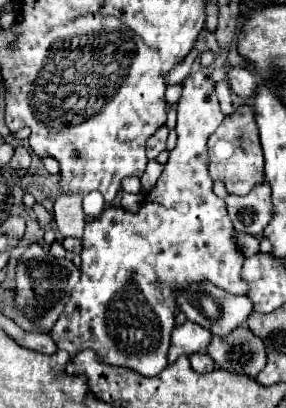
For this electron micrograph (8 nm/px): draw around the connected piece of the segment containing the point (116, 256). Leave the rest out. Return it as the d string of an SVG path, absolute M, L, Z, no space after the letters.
M194 71L186 77L186 81L182 83L184 85L184 91L182 91L182 97L178 101L178 123L176 123L176 133L178 133L178 143L176 147L170 151L170 159L162 171L162 175L158 177L158 183L154 185L154 189L146 195L142 207L138 213L130 213L126 211L124 207L108 207L104 209L104 213L94 219L94 221L88 221L86 223L86 229L84 229L84 249L82 249L82 275L80 275L80 281L76 283L74 291L72 291L72 297L70 301L66 303L66 309L64 313L60 315L60 319L56 321L56 325L52 327L50 335L56 343L58 349L64 349L68 351L68 355L78 355L80 351L84 349L92 349L96 351L96 355L100 357L102 363L106 365L114 365L114 367L124 367L124 369L132 369L136 373L140 373L142 377L154 377L158 375L160 371L164 371L168 367L168 349L170 349L170 335L172 335L172 329L174 329L174 313L176 313L176 307L178 307L178 295L182 291L186 291L190 285L194 283L214 283L216 287L224 287L224 291L228 293L238 293L238 295L244 295L246 293L246 283L242 281L240 277L240 269L242 269L242 263L244 263L244 255L238 251L236 243L234 243L234 227L230 223L230 217L228 217L228 211L226 211L226 205L222 199L218 199L212 191L212 179L208 175L208 155L206 155L206 141L208 137L218 129L218 125L222 123L224 119L224 113L220 111L220 105L218 105L218 99L214 95L214 81L210 81L210 77L202 71Z

